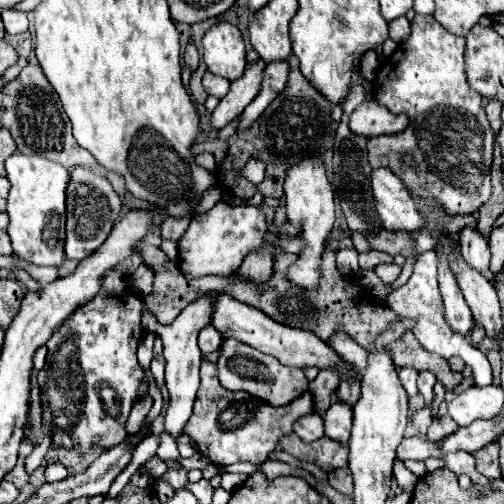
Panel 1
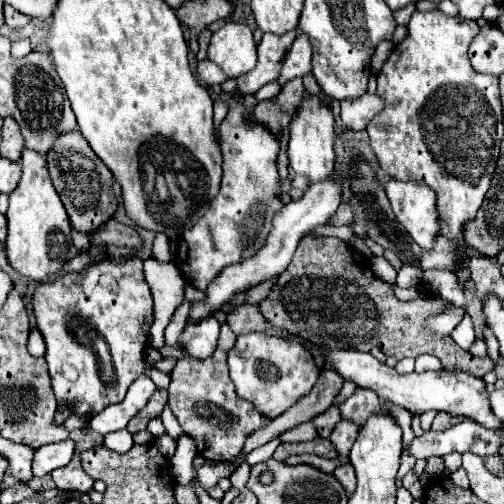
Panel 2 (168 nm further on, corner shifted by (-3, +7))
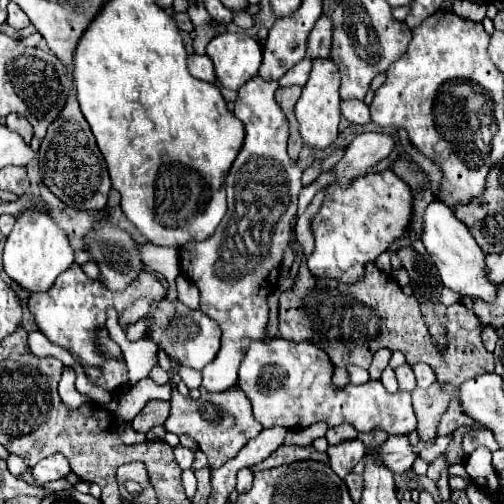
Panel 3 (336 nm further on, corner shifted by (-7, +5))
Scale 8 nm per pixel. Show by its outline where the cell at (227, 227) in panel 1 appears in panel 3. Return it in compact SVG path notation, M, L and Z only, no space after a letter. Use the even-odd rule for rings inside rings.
M259 76L251 78L243 88L239 88L239 96L235 100L235 116L245 124L245 144L233 162L229 176L227 176L227 214L219 222L217 230L211 238L203 242L189 242L179 250L181 254L181 272L187 276L201 292L201 312L205 312L209 318L213 318L221 326L221 350L213 362L209 362L203 368L203 386L207 392L225 392L237 386L237 370L243 362L245 350L251 342L269 342L267 322L269 322L269 304L267 298L271 292L277 290L277 280L281 276L281 258L283 250L289 246L289 220L297 212L297 196L301 192L301 168L297 162L293 162L287 154L287 138L289 138L289 124L275 102L273 94L279 88L277 80L263 80ZM235 186L239 186L239 200L245 200L239 204L239 214L235 212ZM253 222L253 254L237 254L239 242L243 232L243 224Z

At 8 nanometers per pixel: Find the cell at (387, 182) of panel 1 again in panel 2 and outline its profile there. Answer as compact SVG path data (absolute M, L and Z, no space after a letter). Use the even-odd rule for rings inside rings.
M389 180L385 182L385 190L387 190L387 198L391 202L397 222L403 224L403 228L421 248L431 248L433 236L439 234L439 218L435 212L435 192L427 184L413 182L413 180L407 180L407 182Z

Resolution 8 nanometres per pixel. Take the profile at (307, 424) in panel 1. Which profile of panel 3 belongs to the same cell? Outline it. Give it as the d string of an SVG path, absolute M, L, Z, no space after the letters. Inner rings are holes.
M341 424L341 426L335 426L335 428L329 428L327 434L325 434L327 442L331 446L335 444L341 444L345 440L355 440L357 438L357 430L353 426L347 426L347 424Z

